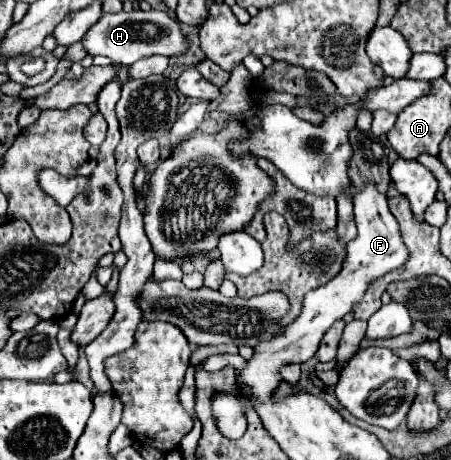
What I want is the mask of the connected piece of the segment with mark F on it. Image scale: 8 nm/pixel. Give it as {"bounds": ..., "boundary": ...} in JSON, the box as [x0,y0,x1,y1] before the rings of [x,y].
{"bounds":[239,182,409,400],"boundary":[[[369,182],[361,192],[355,194],[353,204],[355,204],[355,222],[359,234],[353,242],[349,242],[347,256],[343,260],[339,274],[331,278],[325,286],[319,286],[309,294],[305,294],[305,302],[299,318],[293,324],[285,326],[285,330],[275,338],[267,342],[259,342],[247,368],[239,372],[241,382],[251,386],[253,398],[267,400],[275,390],[275,386],[281,382],[281,374],[279,374],[281,364],[309,360],[317,352],[323,334],[331,328],[335,320],[343,318],[353,310],[353,306],[365,296],[367,286],[371,286],[377,278],[385,276],[391,270],[401,268],[407,262],[409,250],[405,248],[405,242],[401,238],[397,218],[391,214],[387,206],[387,196],[377,192],[375,184]]]}

